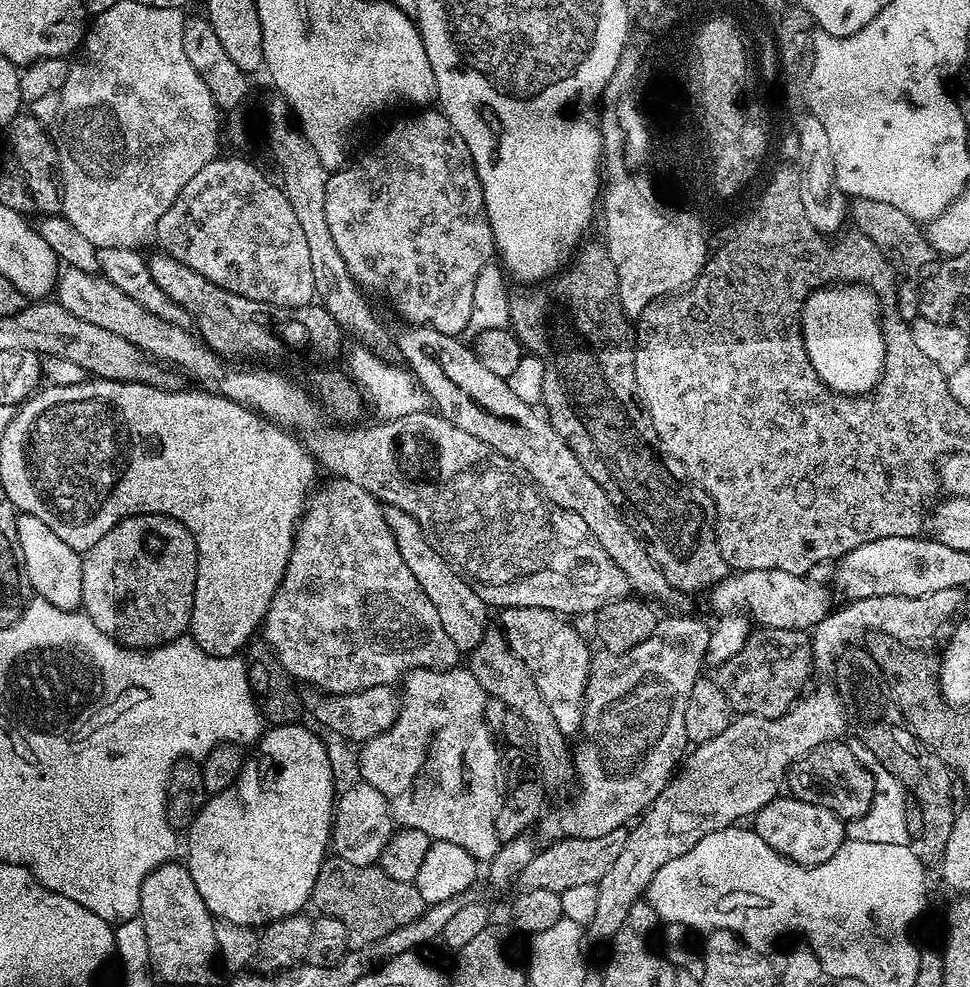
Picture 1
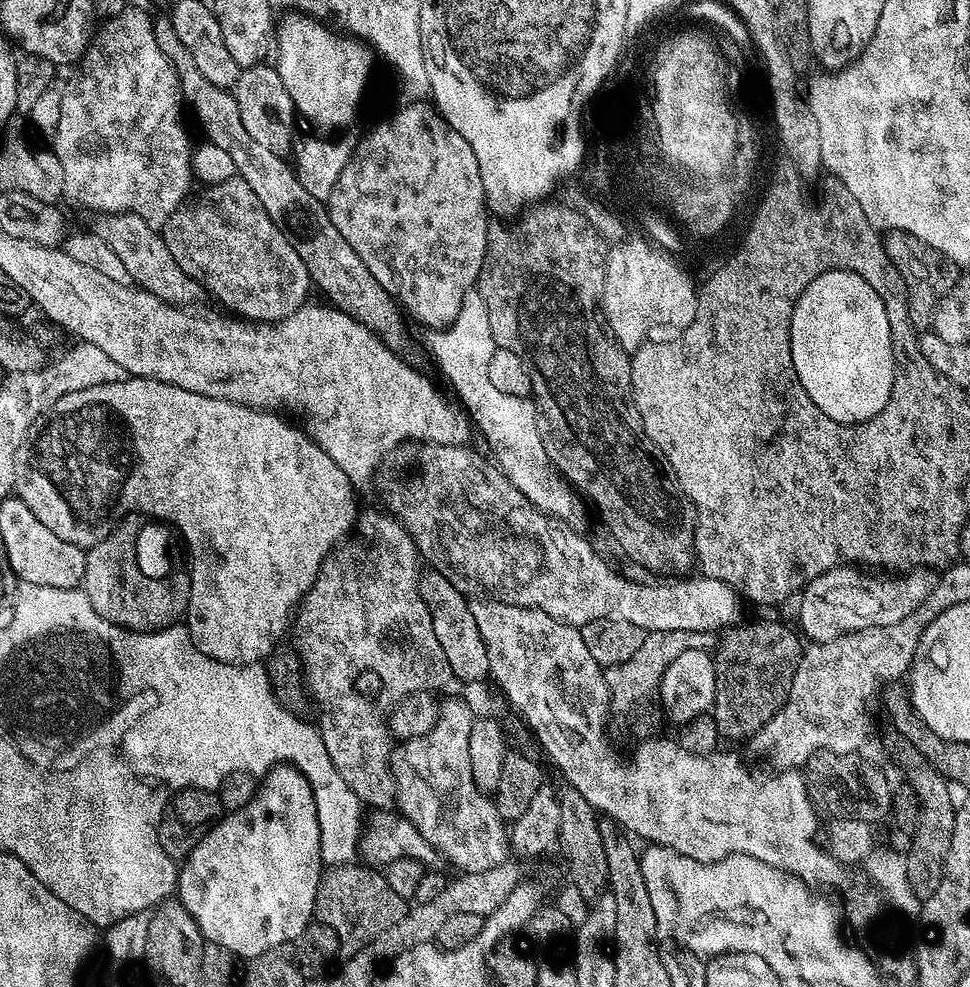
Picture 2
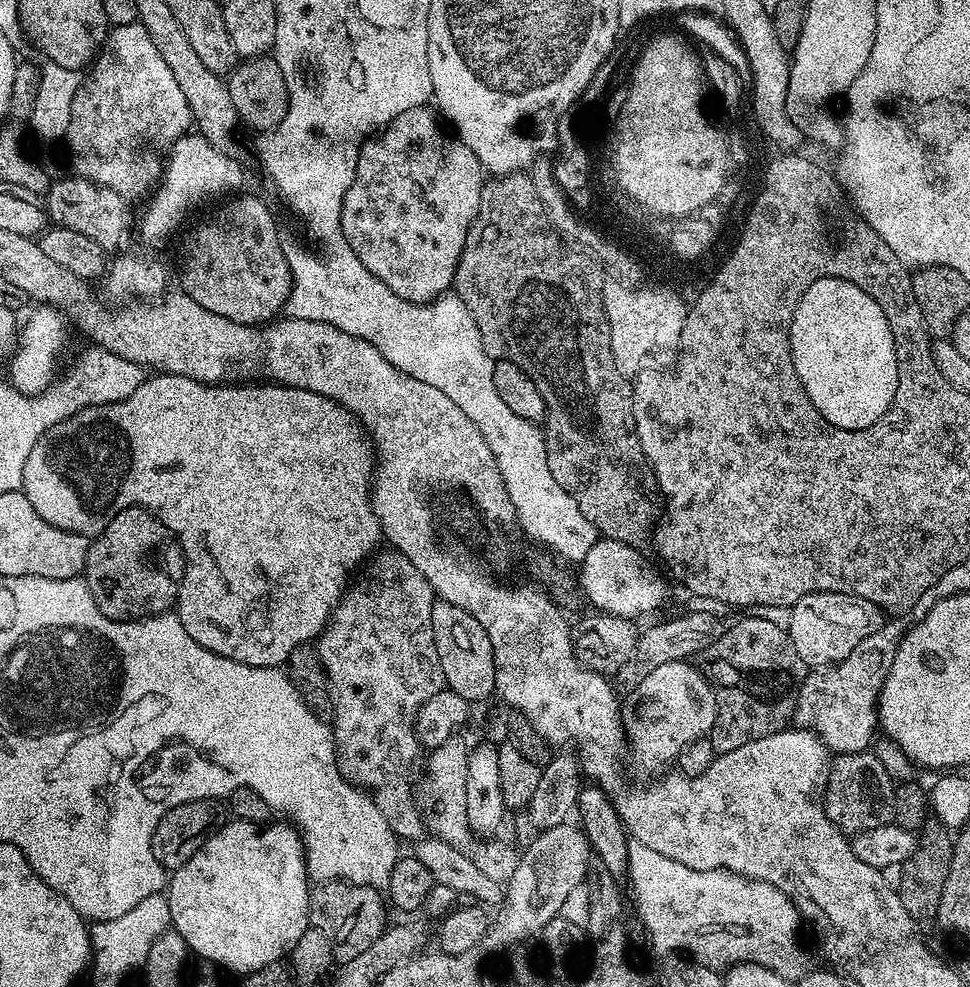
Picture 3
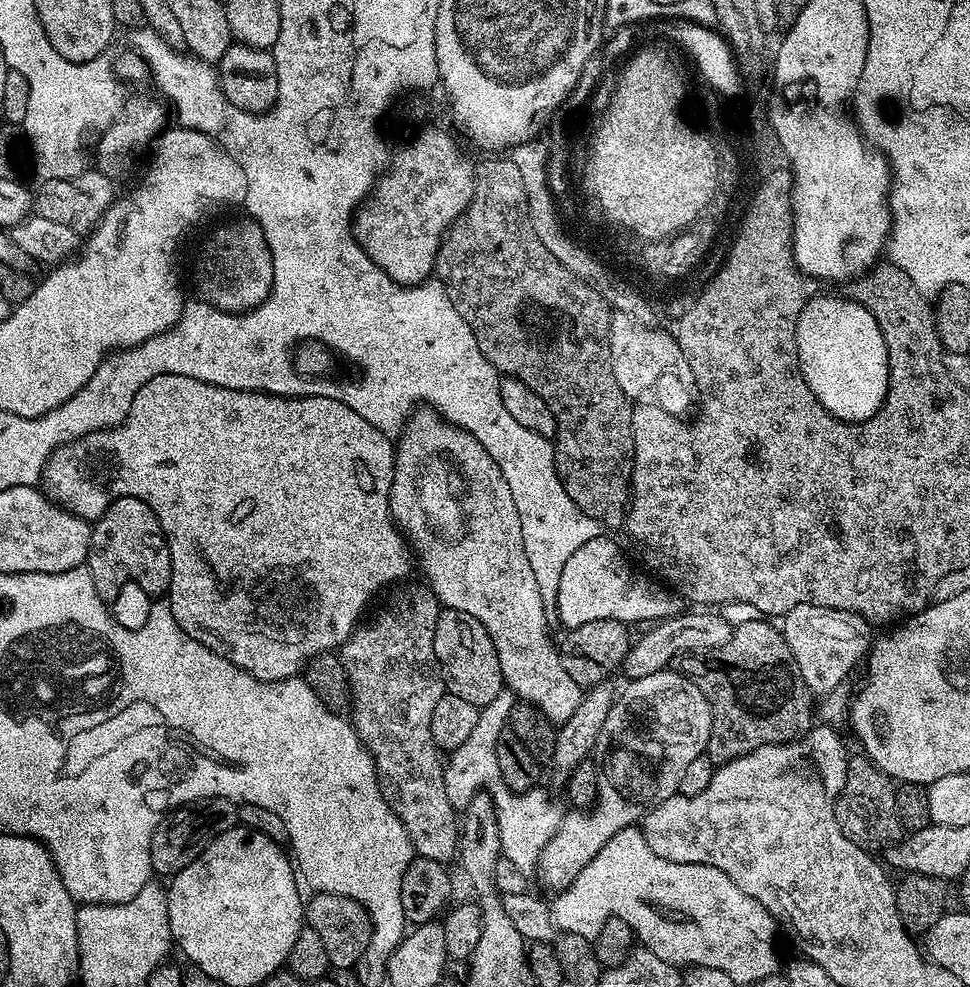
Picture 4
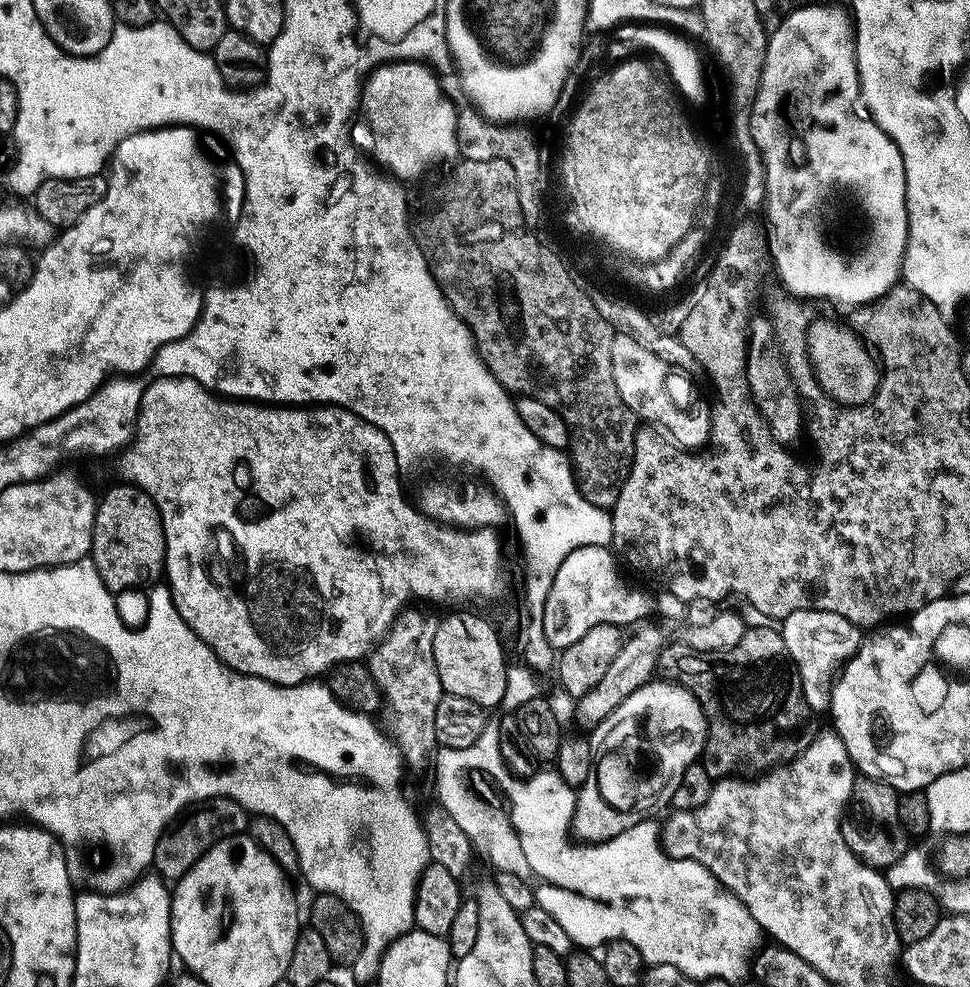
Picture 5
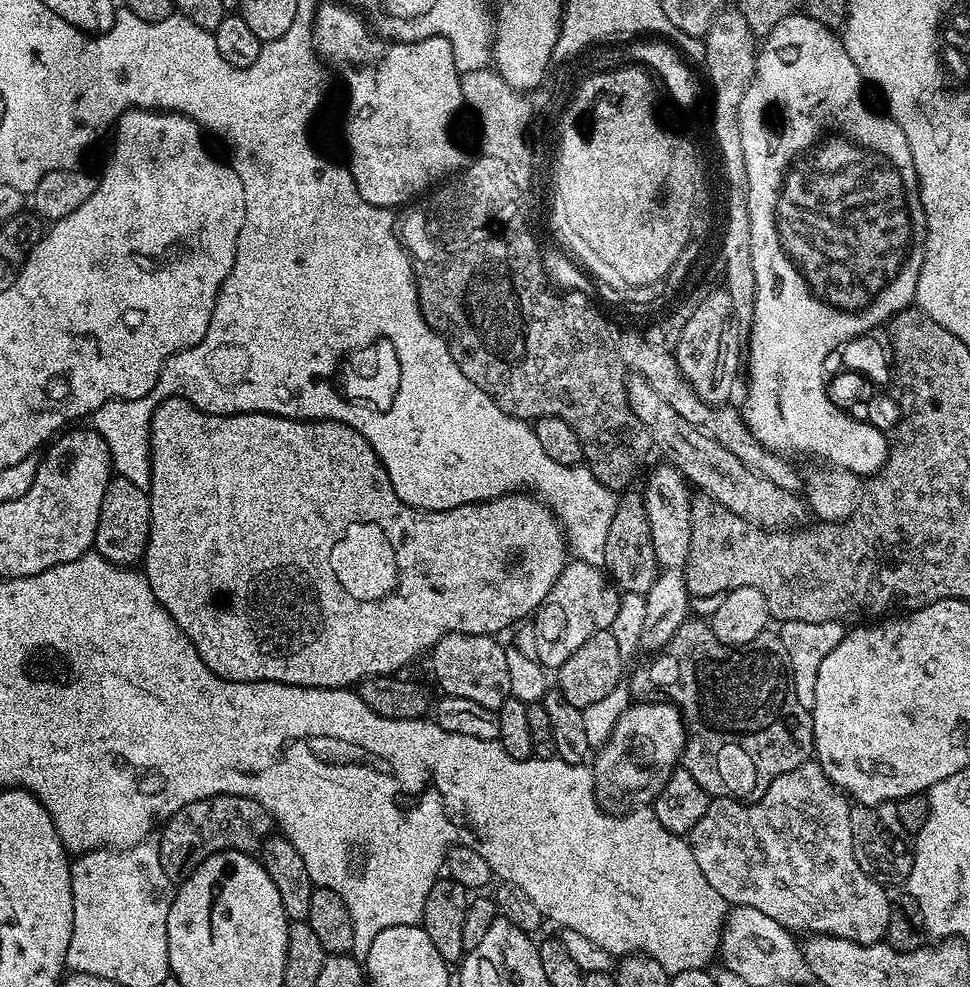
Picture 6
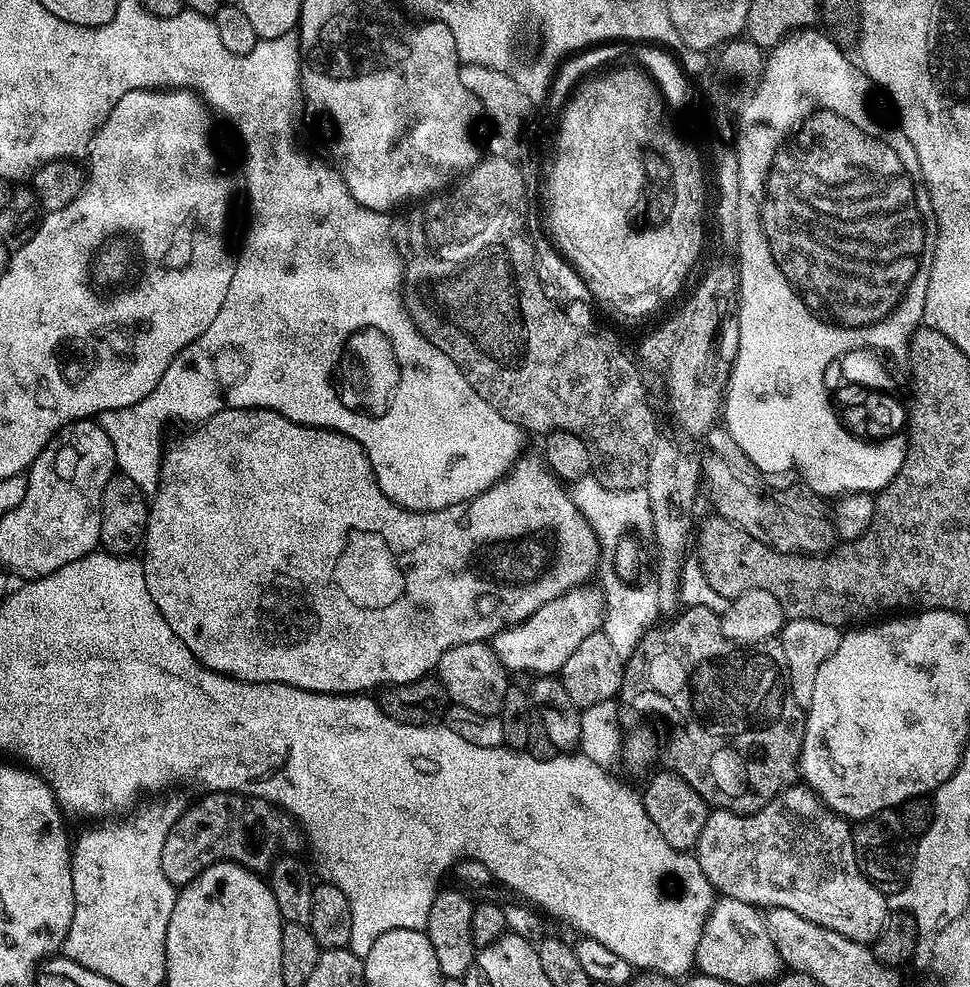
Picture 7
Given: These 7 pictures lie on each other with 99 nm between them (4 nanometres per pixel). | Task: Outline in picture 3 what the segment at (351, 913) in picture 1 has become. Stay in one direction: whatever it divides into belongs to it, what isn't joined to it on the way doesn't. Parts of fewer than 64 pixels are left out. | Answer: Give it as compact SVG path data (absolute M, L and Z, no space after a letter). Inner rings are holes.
M325 880L317 883L308 894L308 923L326 934L332 959L337 965L344 965L358 958L358 954L366 950L366 946L370 946L382 935L389 923L387 911L389 909L386 907L385 897L368 884L351 884L349 880Z

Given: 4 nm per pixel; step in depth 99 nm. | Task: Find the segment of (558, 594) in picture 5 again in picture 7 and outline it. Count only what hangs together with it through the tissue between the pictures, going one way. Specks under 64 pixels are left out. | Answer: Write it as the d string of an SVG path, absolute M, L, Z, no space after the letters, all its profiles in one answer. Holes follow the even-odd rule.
M581 586L566 595L548 602L520 624L509 625L493 637L491 646L504 668L511 673L532 672L537 675L555 675L566 664L575 647L599 631L604 620L603 593L591 587Z

